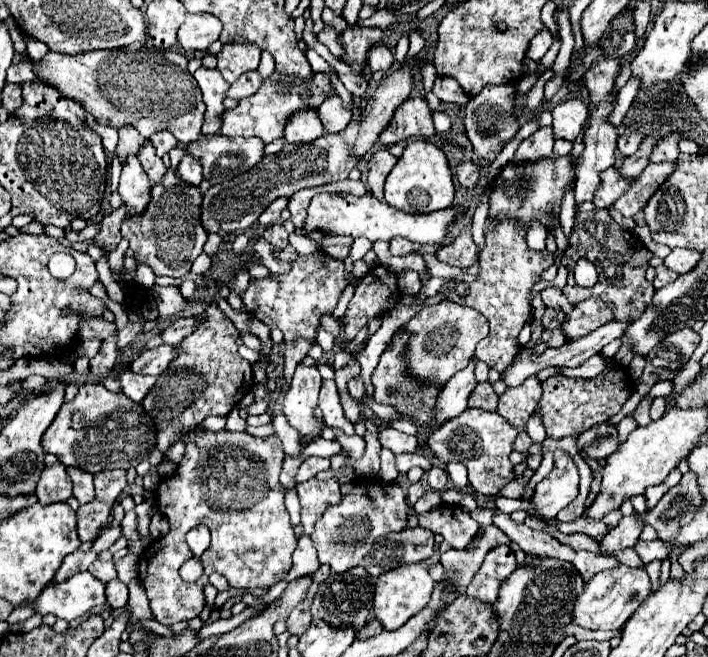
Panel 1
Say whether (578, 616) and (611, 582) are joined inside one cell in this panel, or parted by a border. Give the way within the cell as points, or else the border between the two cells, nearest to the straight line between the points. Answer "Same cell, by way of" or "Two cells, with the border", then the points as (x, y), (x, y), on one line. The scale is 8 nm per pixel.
Same cell, by way of (584, 603)

